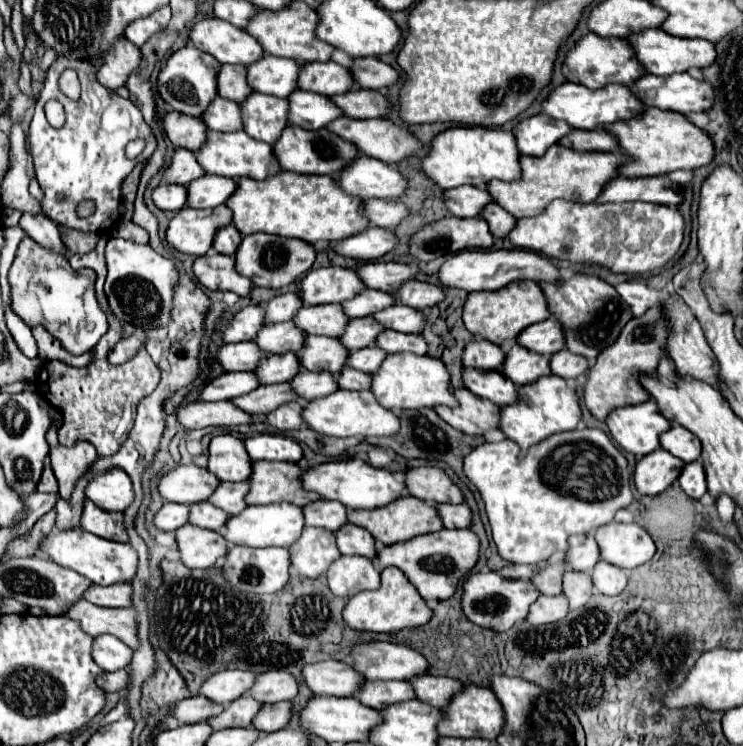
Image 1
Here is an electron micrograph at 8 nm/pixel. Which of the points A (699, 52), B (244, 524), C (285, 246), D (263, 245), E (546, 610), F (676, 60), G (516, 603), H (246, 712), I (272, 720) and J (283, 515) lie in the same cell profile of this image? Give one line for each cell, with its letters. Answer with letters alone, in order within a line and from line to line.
A F
B J
C D
E
G
H
I

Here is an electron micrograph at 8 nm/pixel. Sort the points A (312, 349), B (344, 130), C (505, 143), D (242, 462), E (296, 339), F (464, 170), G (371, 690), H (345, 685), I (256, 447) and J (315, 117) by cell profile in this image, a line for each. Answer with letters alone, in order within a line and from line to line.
A
B
C F
D
E
G
H
I
J

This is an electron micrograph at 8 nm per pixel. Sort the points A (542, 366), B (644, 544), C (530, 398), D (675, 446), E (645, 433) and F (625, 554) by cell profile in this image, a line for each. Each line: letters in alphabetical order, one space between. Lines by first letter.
A
B F
C
D
E

